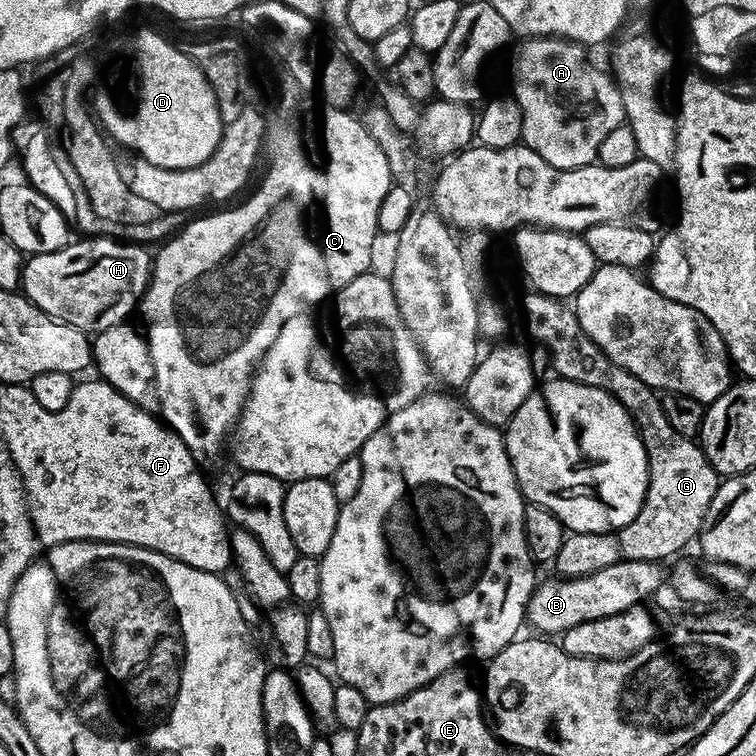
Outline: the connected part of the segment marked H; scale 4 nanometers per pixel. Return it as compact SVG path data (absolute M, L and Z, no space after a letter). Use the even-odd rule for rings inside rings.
M106 238L70 242L62 250L31 255L24 265L22 290L32 304L44 313L65 321L89 334L104 332L110 326L125 323L137 311L152 281L153 257L142 248Z

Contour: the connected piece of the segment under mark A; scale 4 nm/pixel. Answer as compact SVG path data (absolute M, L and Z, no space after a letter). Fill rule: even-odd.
M537 36L523 41L512 64L512 80L516 83L514 99L524 114L523 143L542 154L555 168L581 168L593 163L600 155L606 134L614 126L625 123L624 99L620 85L596 64L588 61L585 45L558 36Z

